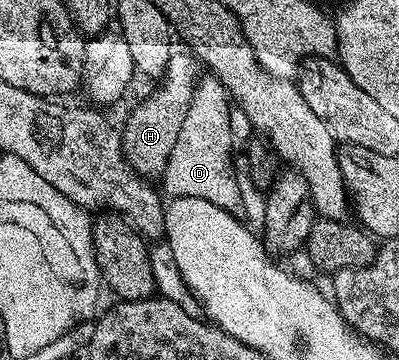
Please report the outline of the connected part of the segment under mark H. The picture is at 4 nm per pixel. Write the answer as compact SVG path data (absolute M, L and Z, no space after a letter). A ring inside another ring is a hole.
M173 45L172 51L169 52L169 62L164 73L158 78L160 87L149 98L142 99L129 112L128 119L125 120L124 126L122 125L120 143L124 149L124 158L134 173L145 180L159 179L170 160L170 152L174 152L178 132L182 132L182 120L186 120L190 100L198 89L196 66L198 67L198 59L187 46Z

